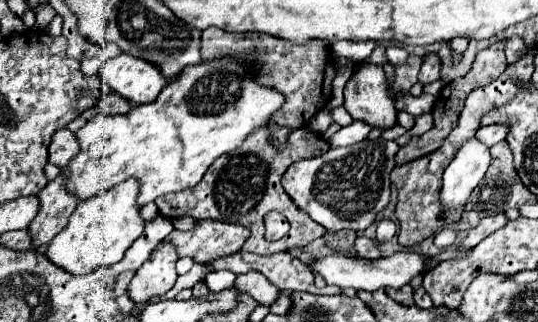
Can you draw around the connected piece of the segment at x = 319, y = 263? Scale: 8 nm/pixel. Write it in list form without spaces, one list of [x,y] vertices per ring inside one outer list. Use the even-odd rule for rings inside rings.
[[[329,253],[325,257],[313,259],[307,263],[309,271],[321,275],[325,279],[327,285],[337,285],[337,287],[353,287],[353,289],[363,289],[363,291],[375,291],[375,289],[385,289],[385,287],[393,287],[393,289],[401,289],[403,285],[407,285],[415,275],[423,275],[425,269],[425,261],[427,257],[421,257],[417,253],[395,253],[391,257],[381,257],[375,261],[369,259],[353,259],[347,257],[345,253]]]

